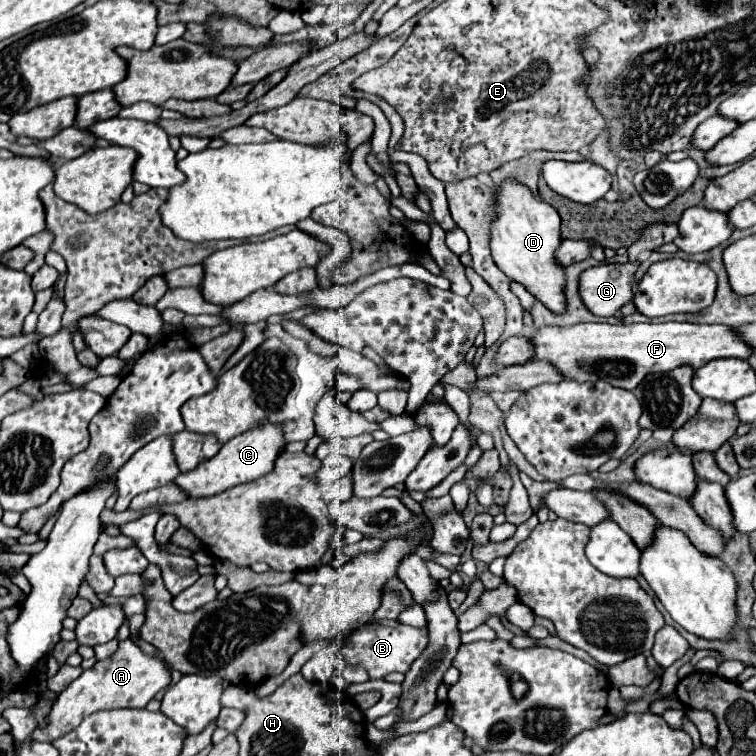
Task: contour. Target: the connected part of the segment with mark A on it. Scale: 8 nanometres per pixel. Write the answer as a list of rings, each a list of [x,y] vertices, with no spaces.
[[[125,639],[119,643],[119,649],[105,661],[97,661],[91,669],[85,669],[55,701],[51,713],[49,713],[49,725],[45,729],[33,731],[33,739],[37,741],[53,741],[69,731],[73,731],[81,719],[93,711],[101,709],[117,709],[117,707],[129,707],[129,709],[141,709],[145,707],[155,693],[167,689],[171,683],[171,669],[169,665],[159,659],[147,655],[139,645],[135,645],[131,639]]]

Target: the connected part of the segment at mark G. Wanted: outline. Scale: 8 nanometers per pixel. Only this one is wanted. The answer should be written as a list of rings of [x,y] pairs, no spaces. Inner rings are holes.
[[[639,261],[587,269],[585,275],[581,275],[581,299],[585,299],[589,311],[599,317],[611,317],[629,303],[637,287],[637,267]]]

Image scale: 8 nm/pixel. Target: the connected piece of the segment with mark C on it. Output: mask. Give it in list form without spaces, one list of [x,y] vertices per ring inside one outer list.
[[[263,423],[263,425],[255,427],[253,431],[245,431],[245,435],[237,435],[235,439],[229,439],[229,443],[225,443],[213,459],[209,459],[207,463],[199,465],[197,469],[193,469],[189,473],[181,473],[175,479],[175,483],[191,497],[209,497],[209,495],[225,491],[227,487],[241,485],[241,483],[253,481],[257,477],[263,477],[265,473],[269,473],[273,469],[275,459],[281,455],[283,447],[285,447],[283,435],[285,435],[283,425]]]

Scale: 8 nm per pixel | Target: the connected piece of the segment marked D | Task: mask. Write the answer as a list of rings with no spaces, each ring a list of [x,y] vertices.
[[[515,181],[503,183],[497,197],[497,209],[499,217],[493,221],[491,235],[493,261],[511,281],[523,285],[551,313],[565,313],[565,267],[555,257],[555,251],[563,241],[559,233],[559,213]]]

